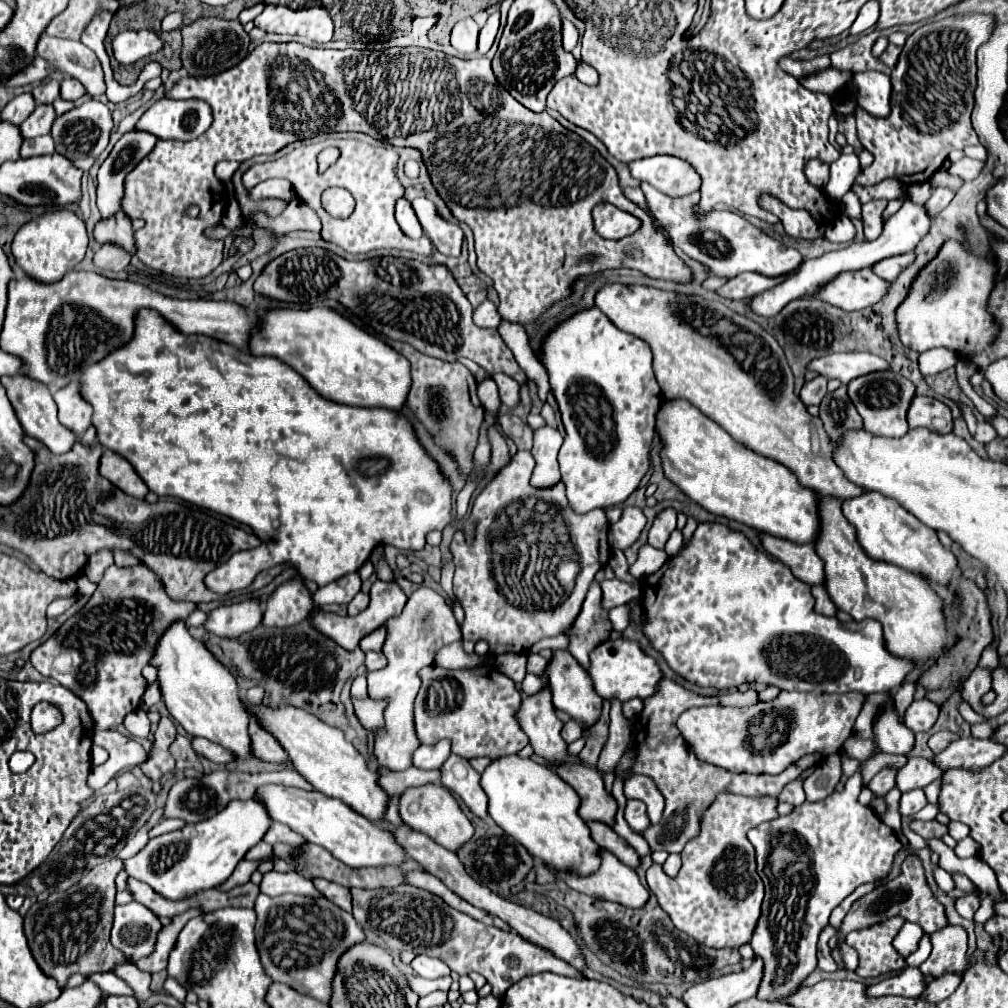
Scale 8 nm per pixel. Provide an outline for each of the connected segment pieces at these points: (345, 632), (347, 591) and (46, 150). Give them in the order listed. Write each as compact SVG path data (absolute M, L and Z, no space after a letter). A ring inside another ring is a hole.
M376 580L372 584L372 590L370 590L370 604L368 604L368 608L362 614L358 614L358 616L344 616L342 618L338 614L328 614L328 612L316 610L316 612L312 612L312 622L314 622L314 628L318 628L322 634L326 634L328 638L332 638L334 642L338 642L342 648L354 650L364 636L368 636L376 628L384 626L388 618L400 614L400 610L404 608L404 604L406 604L406 596L404 596L404 592L400 590L398 584L388 584L388 582Z
M356 572L346 574L340 580L324 588L318 588L314 593L314 602L319 607L330 604L348 604L360 592L360 586L362 586L362 580Z
M50 134L38 136L38 138L30 138L30 140L22 142L22 150L20 150L22 158L42 156L42 154L54 154L54 140L50 138Z

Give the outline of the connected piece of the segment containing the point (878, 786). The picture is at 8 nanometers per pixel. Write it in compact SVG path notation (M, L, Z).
M886 768L886 770L882 770L880 774L876 774L876 776L866 784L866 788L872 790L874 796L886 796L886 794L894 788L894 776L896 776L896 770Z

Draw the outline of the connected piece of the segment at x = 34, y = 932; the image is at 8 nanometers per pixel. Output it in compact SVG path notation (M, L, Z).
M118 858L106 860L94 866L80 882L70 886L66 892L54 892L44 902L36 902L24 916L24 934L28 938L30 952L38 962L40 970L58 982L64 990L72 974L84 978L96 972L112 972L118 962L126 962L124 954L110 944L110 928L114 918L114 896L116 896L116 874L122 870Z

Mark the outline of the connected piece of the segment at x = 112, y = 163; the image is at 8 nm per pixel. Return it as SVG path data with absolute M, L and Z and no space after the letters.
M130 130L124 134L110 156L98 170L98 208L104 218L112 218L122 210L122 182L124 176L154 148L156 136L148 132Z

